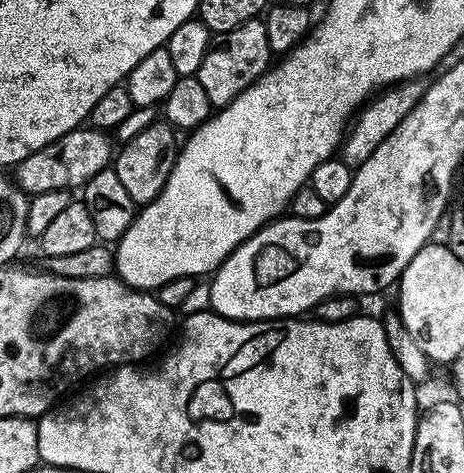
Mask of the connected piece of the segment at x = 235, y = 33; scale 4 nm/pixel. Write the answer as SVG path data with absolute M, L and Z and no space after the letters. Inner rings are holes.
M256 17L237 25L237 29L220 31L212 38L205 57L201 60L197 78L209 97L212 108L229 105L238 95L245 93L272 66L273 53L265 33L262 18Z

